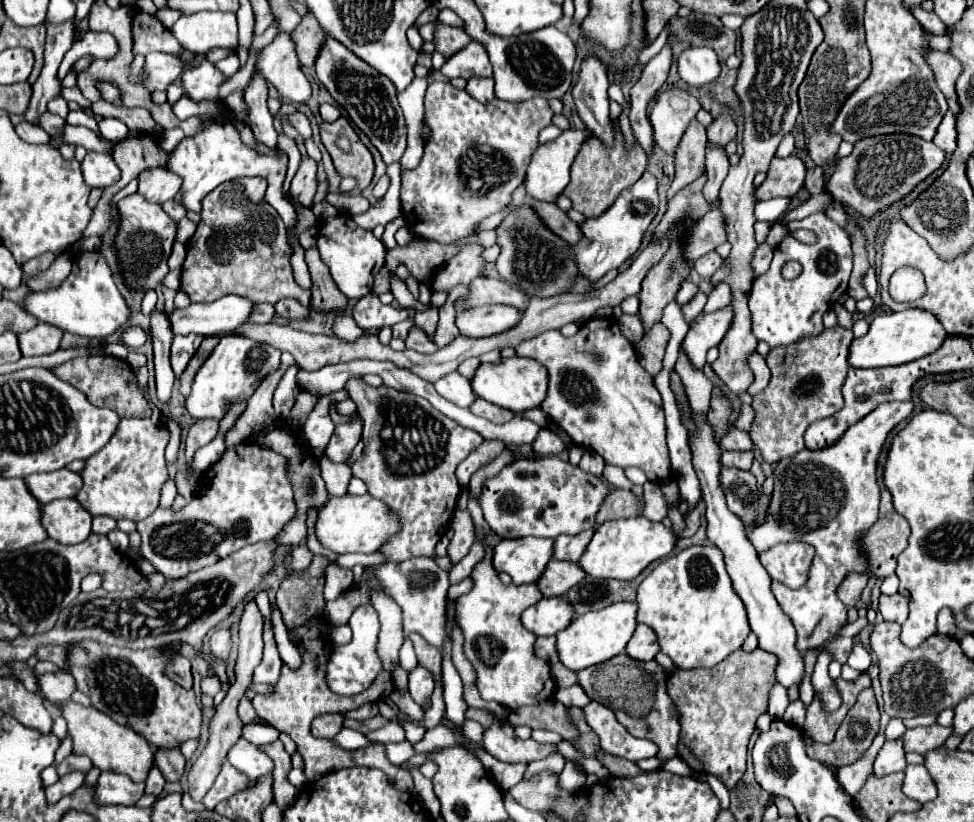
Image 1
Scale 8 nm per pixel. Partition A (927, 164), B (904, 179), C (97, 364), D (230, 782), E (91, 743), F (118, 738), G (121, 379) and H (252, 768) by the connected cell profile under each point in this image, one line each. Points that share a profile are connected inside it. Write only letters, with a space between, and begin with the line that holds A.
A B
C G
D
E F
H

